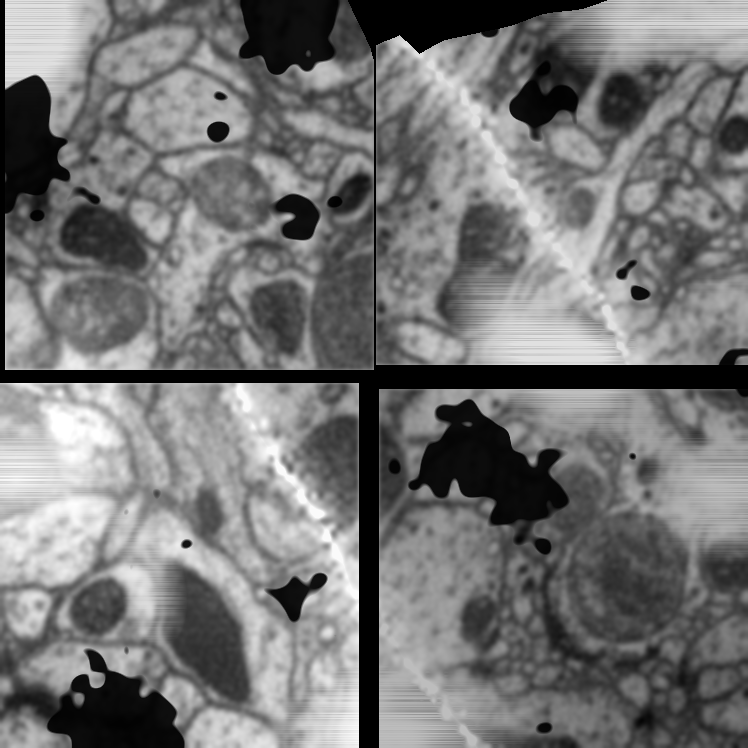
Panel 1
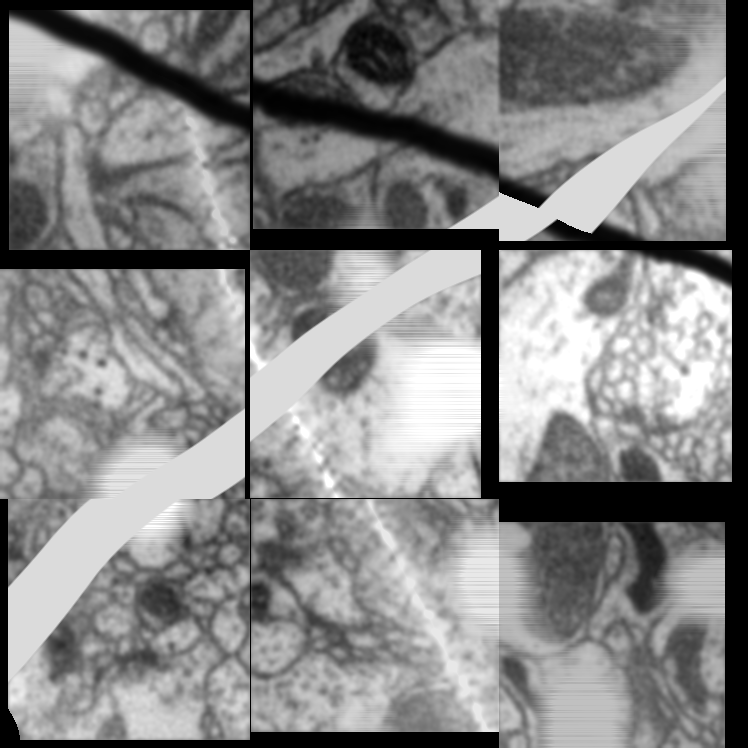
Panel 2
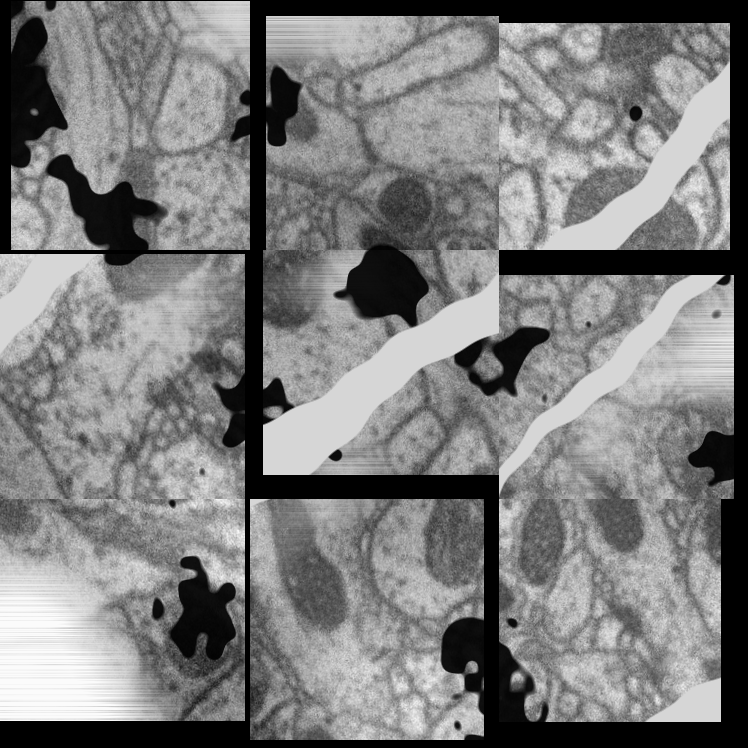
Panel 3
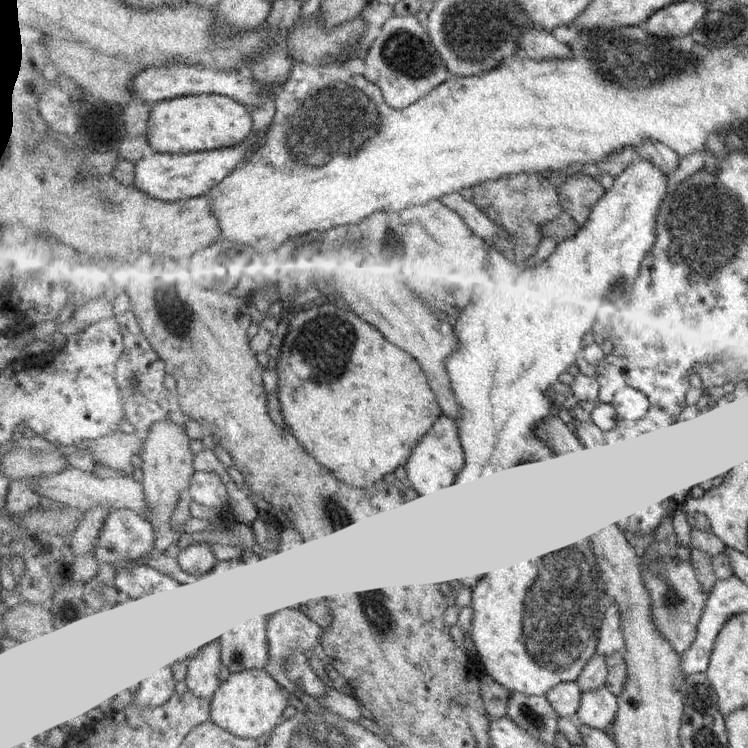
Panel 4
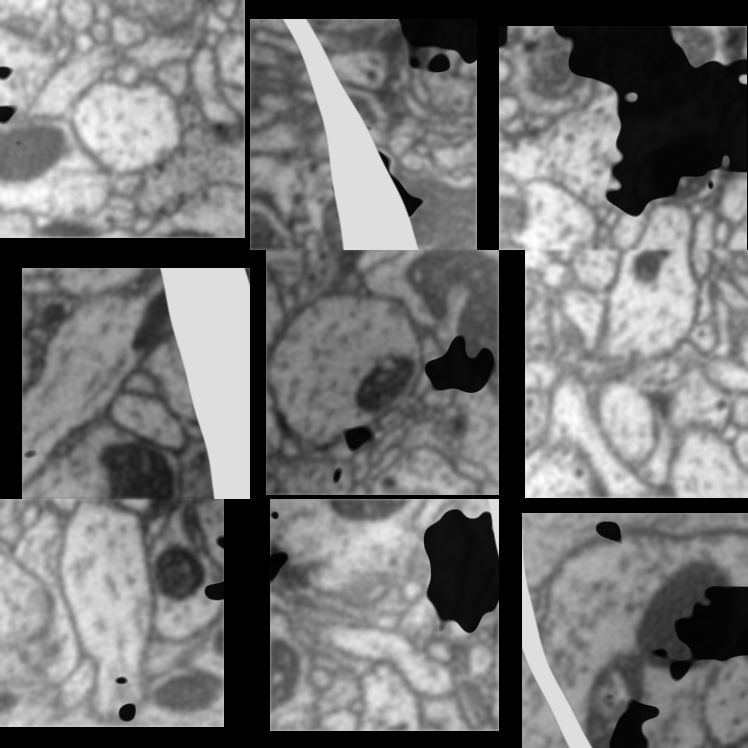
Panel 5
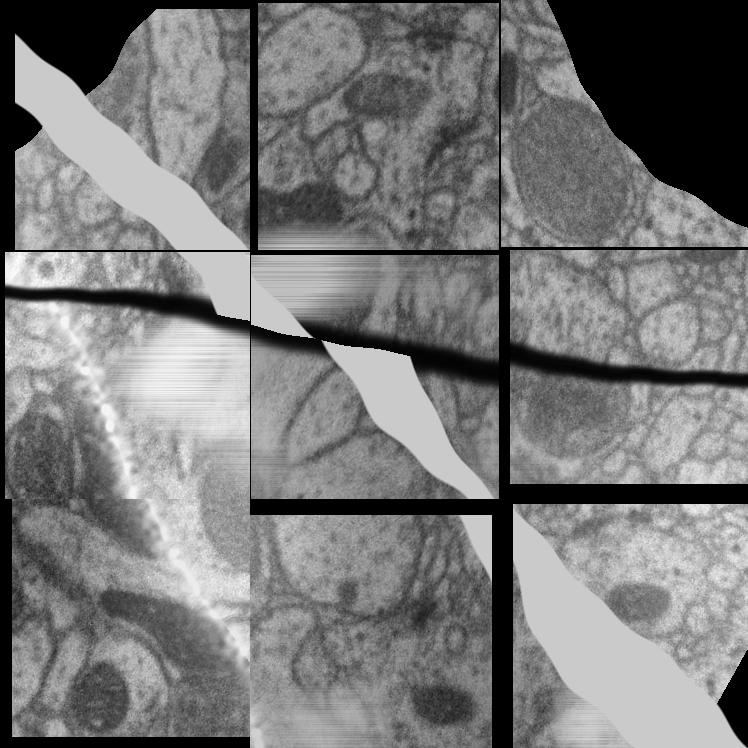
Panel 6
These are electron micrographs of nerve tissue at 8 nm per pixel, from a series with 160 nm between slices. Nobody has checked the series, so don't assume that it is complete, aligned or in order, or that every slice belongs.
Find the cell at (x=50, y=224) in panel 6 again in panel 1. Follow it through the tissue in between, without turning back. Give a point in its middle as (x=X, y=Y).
(x=590, y=205)

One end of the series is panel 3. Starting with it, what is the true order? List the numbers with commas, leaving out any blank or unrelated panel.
3, 4, 2, 6, 1, 5

